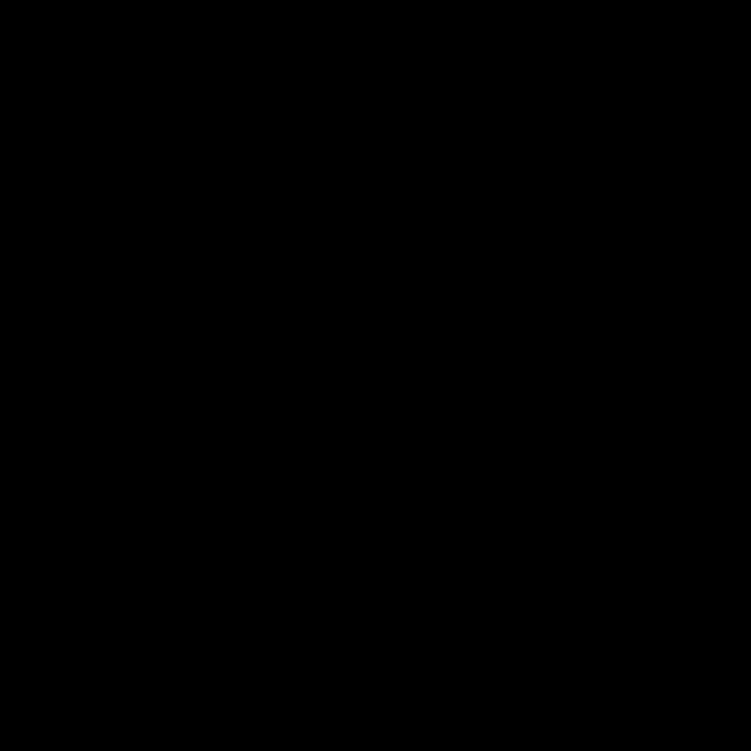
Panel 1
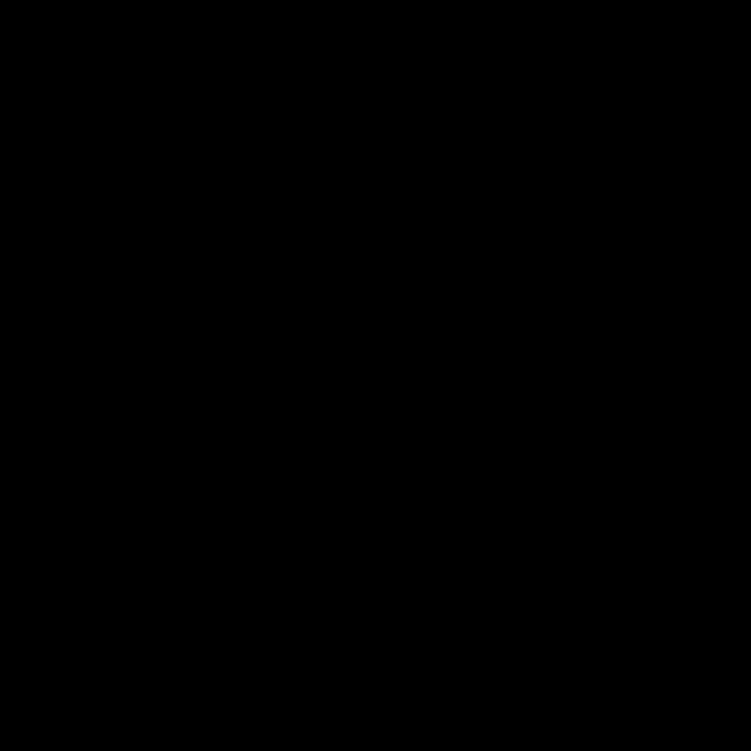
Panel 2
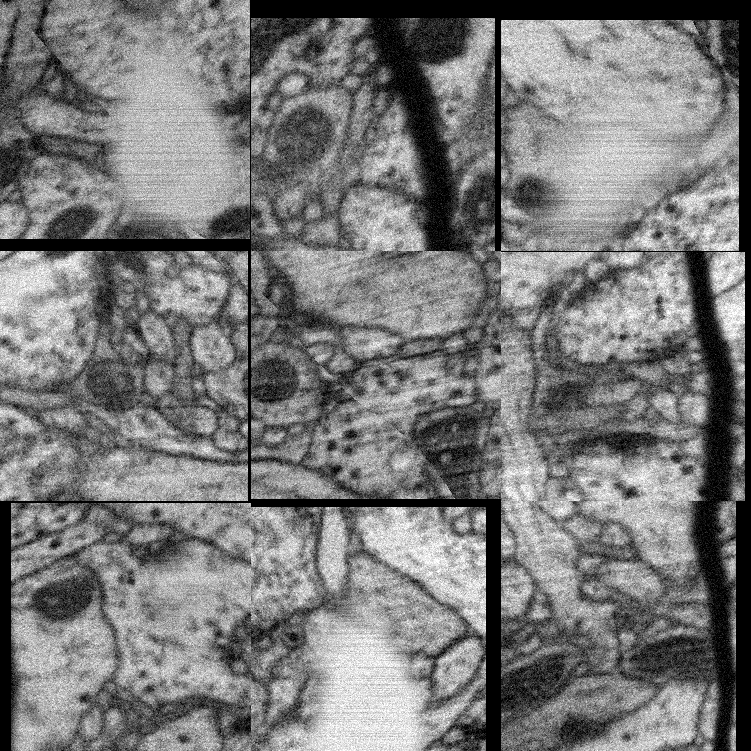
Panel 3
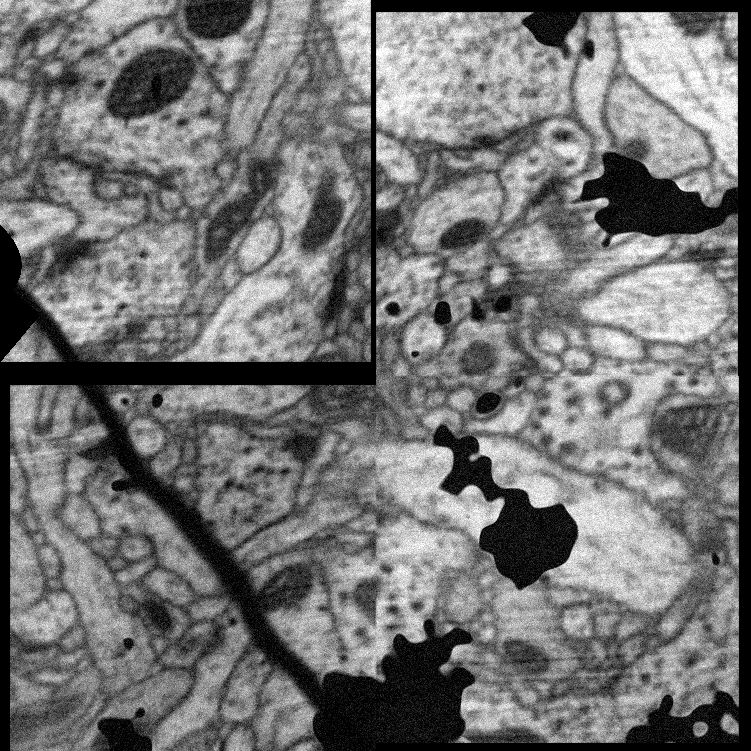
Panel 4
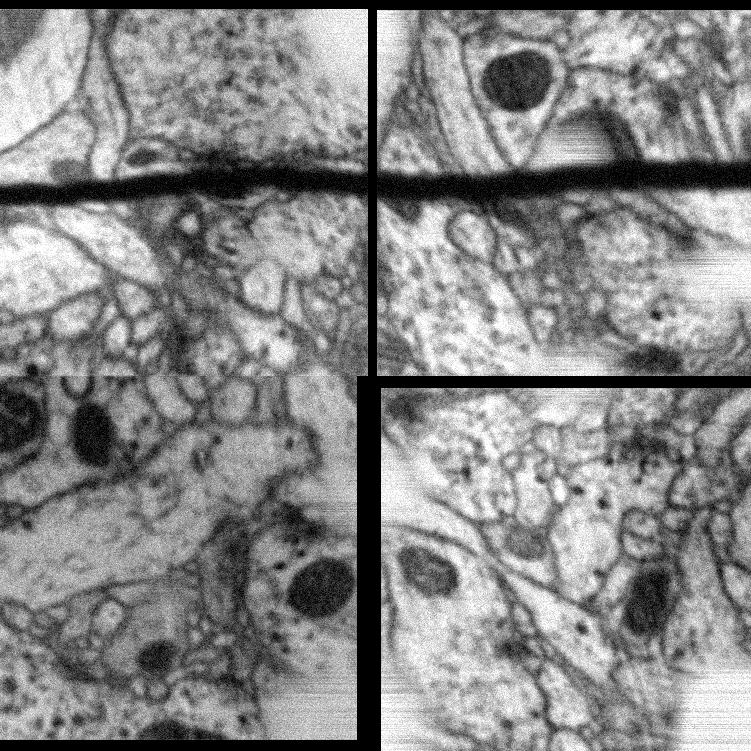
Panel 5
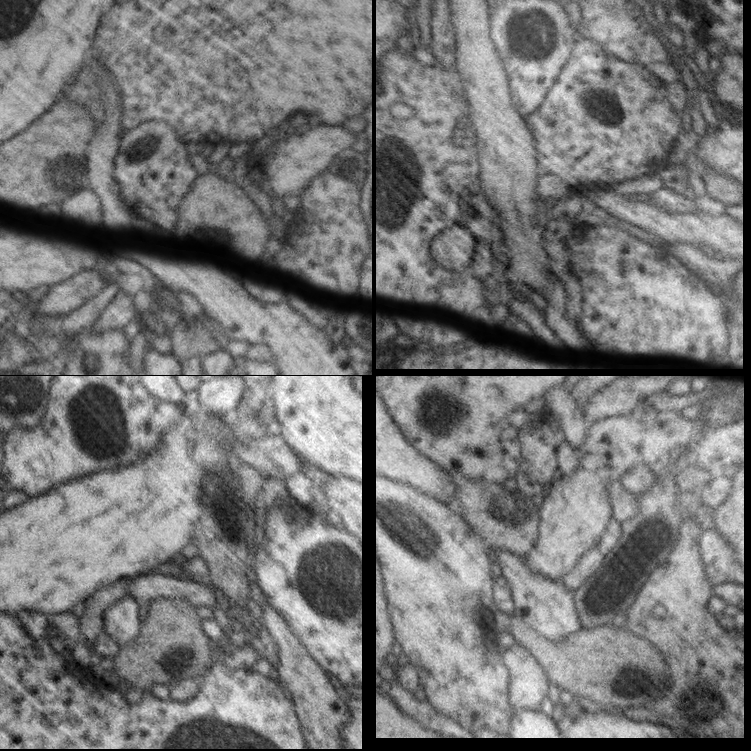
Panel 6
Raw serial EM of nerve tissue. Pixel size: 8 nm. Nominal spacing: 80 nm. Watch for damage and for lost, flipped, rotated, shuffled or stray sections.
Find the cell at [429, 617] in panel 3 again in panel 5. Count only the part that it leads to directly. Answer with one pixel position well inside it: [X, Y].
[50, 165]

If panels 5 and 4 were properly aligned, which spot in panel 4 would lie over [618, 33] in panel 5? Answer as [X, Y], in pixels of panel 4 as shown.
[119, 2]

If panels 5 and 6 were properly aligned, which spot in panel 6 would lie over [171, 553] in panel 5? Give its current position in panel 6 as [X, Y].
[177, 537]

